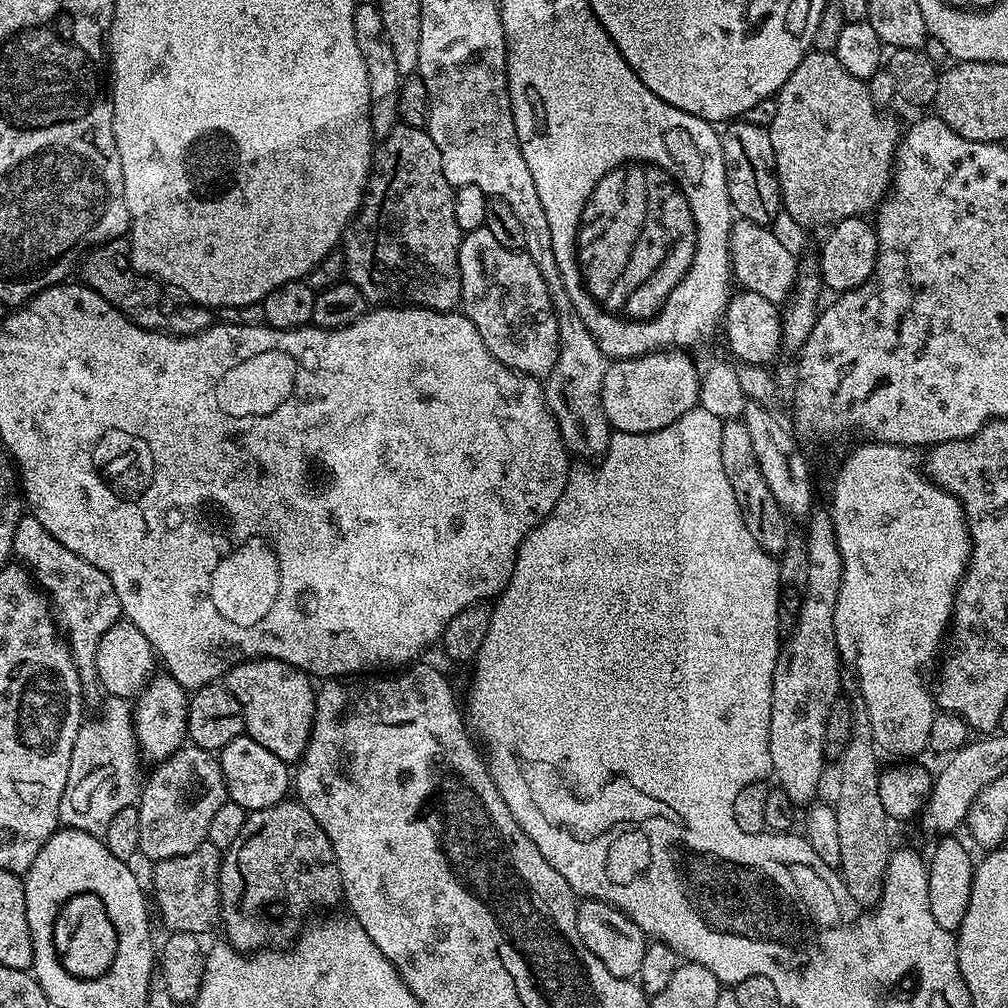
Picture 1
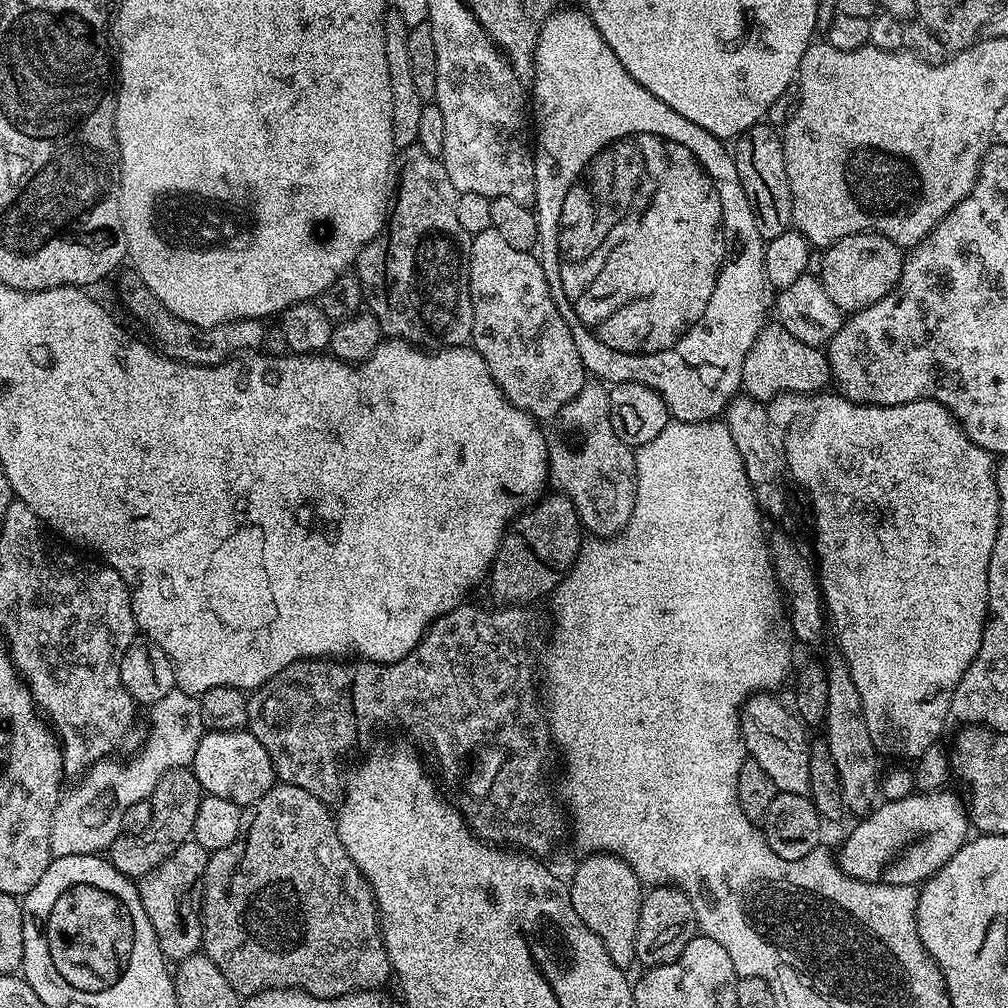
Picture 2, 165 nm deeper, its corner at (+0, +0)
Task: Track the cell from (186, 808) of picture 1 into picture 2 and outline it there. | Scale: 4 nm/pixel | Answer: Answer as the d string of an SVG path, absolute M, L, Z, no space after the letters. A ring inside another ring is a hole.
M188 768L172 769L160 779L150 797L152 802L150 826L141 836L121 834L111 848L107 849L107 859L111 860L112 865L124 876L139 878L154 870L154 866L170 858L170 854L174 854L178 846L192 840L194 818L198 818L201 795L198 778Z

